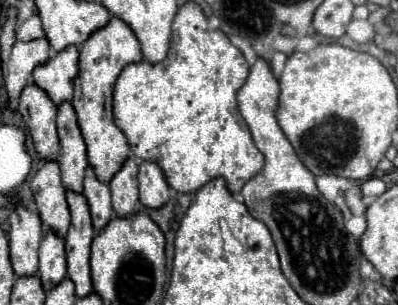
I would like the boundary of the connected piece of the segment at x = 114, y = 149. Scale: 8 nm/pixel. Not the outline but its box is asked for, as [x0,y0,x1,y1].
[72,17,142,183]

